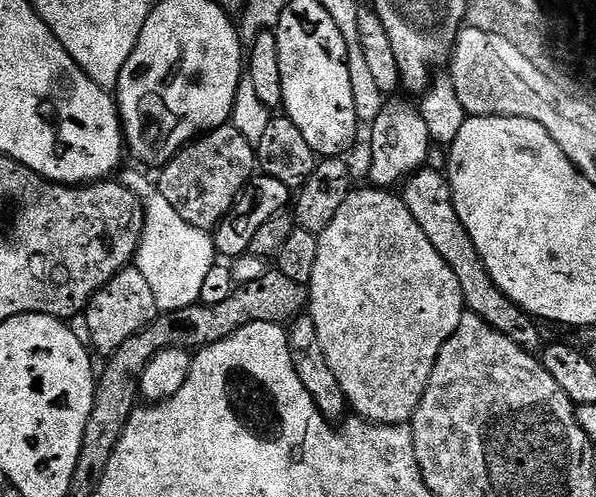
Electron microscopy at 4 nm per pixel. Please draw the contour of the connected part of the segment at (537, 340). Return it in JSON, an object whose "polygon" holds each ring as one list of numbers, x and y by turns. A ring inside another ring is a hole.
{"polygon":[[423,168,417,170,415,174,406,179,400,190,402,203,412,212,412,217,416,219,416,224,420,224,420,229,424,231,424,236,428,236,432,248,444,256,444,264,452,268,456,280,460,280,460,292,465,309,471,314,480,316,480,320,487,322,496,332,508,336,512,344,520,344,529,354,537,355,543,349,542,342,543,327,529,314,524,313,521,308,488,276,476,248,472,244,472,236,464,232,464,224,460,224,460,216,456,216,456,208,452,204,452,194,450,184,446,181,446,175,441,169,430,170],[539,326,539,327,538,327]]}

